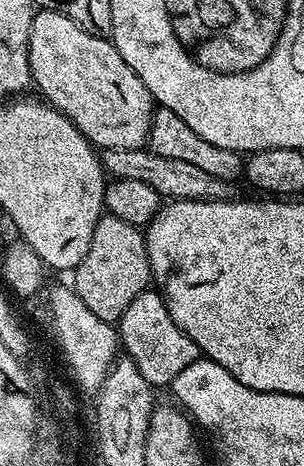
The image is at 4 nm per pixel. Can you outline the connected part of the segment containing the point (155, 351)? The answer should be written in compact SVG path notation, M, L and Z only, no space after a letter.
M157 290L141 292L139 298L133 299L131 306L127 306L127 310L123 310L119 321L119 344L124 355L133 359L139 374L143 374L143 378L147 378L147 382L154 386L172 385L173 380L179 378L179 374L183 374L183 370L187 370L187 366L191 366L199 359L195 342L191 342L191 338L183 330L179 330L179 326L175 326L175 318L171 318L165 300Z

